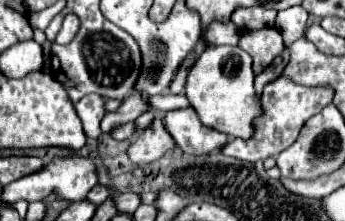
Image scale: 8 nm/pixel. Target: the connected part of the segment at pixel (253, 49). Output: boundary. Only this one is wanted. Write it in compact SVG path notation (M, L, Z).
M264 27L242 33L238 45L254 59L254 73L260 73L282 51L284 41L276 27Z

